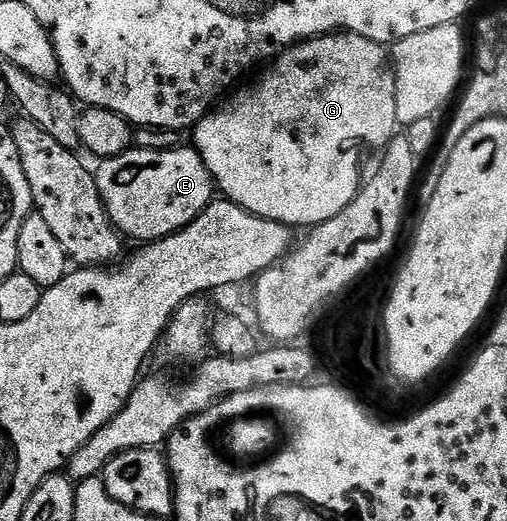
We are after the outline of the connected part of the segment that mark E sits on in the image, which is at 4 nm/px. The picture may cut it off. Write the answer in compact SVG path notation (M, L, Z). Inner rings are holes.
M137 146L116 158L101 161L96 168L98 193L106 207L108 218L123 237L131 236L138 242L163 240L184 226L191 224L210 205L216 196L216 185L204 158L193 146L179 146L173 150L144 150Z

